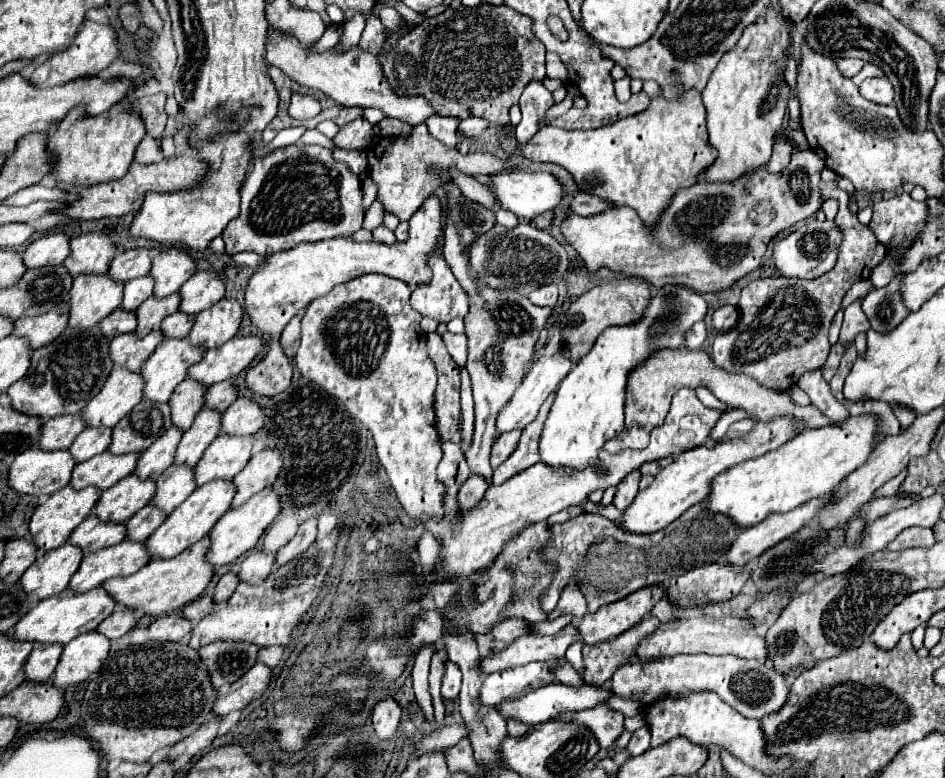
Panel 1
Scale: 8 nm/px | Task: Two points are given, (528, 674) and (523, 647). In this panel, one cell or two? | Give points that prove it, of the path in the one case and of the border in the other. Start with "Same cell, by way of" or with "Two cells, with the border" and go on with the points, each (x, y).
Two cells, with the border (484, 676), (499, 671), (505, 671), (505, 669), (513, 669), (513, 667), (520, 667), (537, 661), (550, 662), (552, 664)

